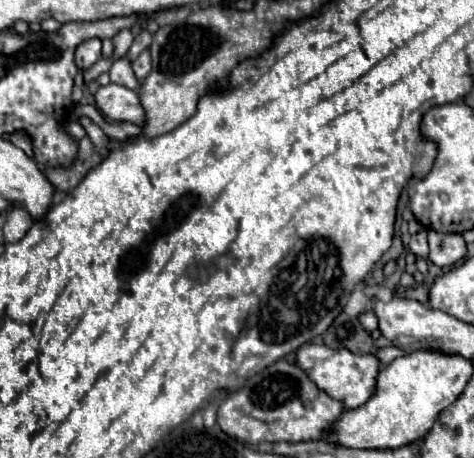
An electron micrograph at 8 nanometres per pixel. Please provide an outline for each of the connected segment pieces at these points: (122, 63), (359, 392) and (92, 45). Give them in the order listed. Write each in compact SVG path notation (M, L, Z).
M121 57L121 59L115 59L111 69L109 69L109 75L111 75L111 83L117 83L117 85L123 85L127 89L137 89L137 79L135 79L135 73L131 69L131 63L129 59Z
M309 343L297 351L297 365L309 375L309 379L337 401L343 401L347 409L361 407L375 393L375 377L379 373L379 359L371 353L357 355L347 349L329 349L323 343Z
M99 39L83 41L75 51L75 63L81 71L87 71L99 59L101 59L101 41Z

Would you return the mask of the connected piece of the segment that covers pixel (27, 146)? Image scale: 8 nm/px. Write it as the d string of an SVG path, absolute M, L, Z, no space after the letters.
M17 131L17 133L13 133L11 137L9 137L9 141L15 145L15 147L19 147L19 149L23 149L29 157L33 157L33 149L31 149L31 139L29 139L29 135L25 133L25 131Z

